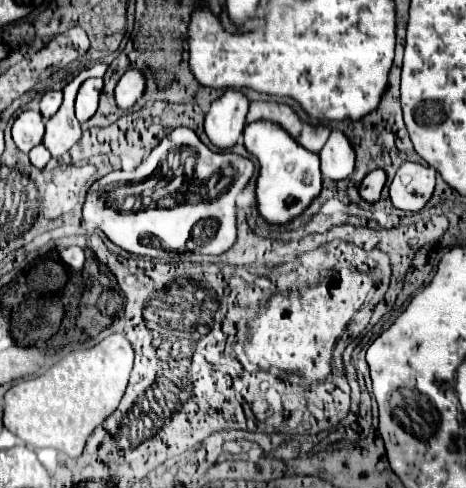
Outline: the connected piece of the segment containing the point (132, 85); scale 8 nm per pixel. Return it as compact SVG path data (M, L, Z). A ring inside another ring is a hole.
M128 69L116 85L116 91L114 91L116 105L122 109L130 109L142 99L144 87L146 87L144 73L140 69Z

